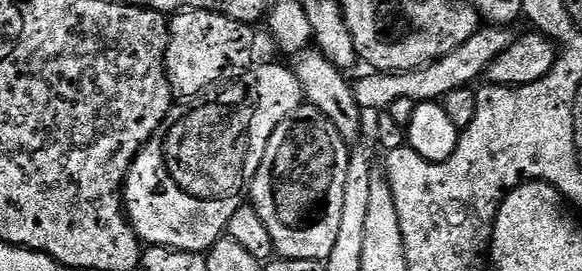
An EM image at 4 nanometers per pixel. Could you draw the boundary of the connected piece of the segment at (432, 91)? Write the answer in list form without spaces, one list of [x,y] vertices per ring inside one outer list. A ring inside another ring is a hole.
[[[485,25],[476,34],[466,40],[454,52],[442,56],[437,62],[428,66],[420,66],[417,70],[401,70],[399,72],[368,72],[365,78],[355,79],[354,89],[361,111],[387,111],[390,104],[399,99],[418,102],[434,102],[442,100],[450,92],[463,86],[471,87],[479,83],[488,66],[501,52],[514,41],[511,29],[503,26]],[[477,81],[477,82],[476,82]],[[476,82],[476,83],[472,83]]]

